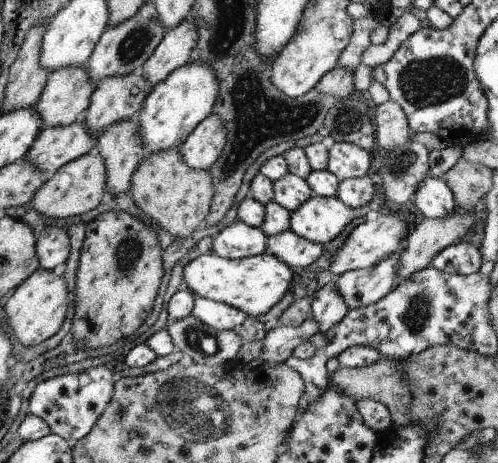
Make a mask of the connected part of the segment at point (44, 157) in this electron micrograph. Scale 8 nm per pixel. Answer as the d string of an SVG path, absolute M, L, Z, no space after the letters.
M79 118L65 127L41 128L23 158L47 181L61 166L92 148L95 148L95 139L88 136Z

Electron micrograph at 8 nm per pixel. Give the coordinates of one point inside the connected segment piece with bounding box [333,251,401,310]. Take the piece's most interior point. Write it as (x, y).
(361, 287)

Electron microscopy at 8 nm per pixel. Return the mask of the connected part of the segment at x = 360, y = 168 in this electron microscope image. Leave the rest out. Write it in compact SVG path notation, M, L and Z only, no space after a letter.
M335 142L328 150L326 170L337 178L337 181L360 178L369 170L369 156L356 145Z

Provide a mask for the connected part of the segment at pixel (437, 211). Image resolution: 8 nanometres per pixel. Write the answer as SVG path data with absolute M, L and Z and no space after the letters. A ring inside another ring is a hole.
M429 176L415 190L413 203L421 216L430 220L450 216L456 206L452 193L442 180Z

